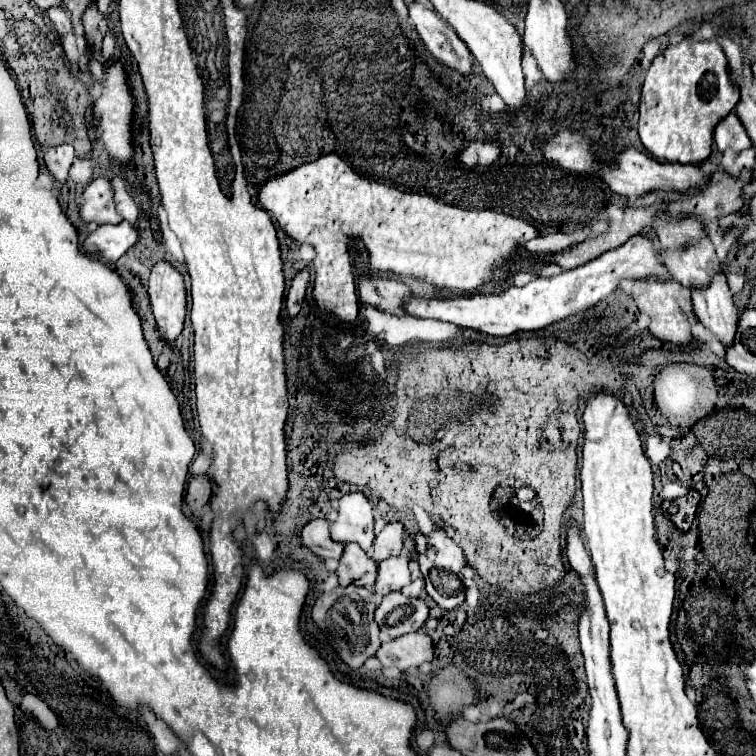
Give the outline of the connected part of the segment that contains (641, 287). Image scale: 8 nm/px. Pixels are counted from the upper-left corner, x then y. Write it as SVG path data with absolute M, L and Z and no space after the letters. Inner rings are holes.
M643 277L643 279L635 279L631 295L633 295L639 311L649 315L651 335L655 335L657 339L667 341L671 345L689 345L693 341L691 325L695 325L697 319L693 315L689 291L681 283L655 279L655 277Z

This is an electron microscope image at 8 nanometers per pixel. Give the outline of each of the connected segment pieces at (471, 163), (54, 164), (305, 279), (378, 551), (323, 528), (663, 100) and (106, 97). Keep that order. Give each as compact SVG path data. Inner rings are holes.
M471 139L471 143L457 151L457 161L463 163L465 167L475 167L475 165L493 165L501 155L501 149L499 145L493 141L493 143L487 143L483 139Z
M53 145L53 147L45 149L43 159L45 159L45 165L47 165L49 173L59 183L65 183L69 167L71 167L71 163L75 159L75 149L71 145Z
M305 267L293 277L293 285L287 293L287 313L289 313L289 317L295 317L301 311L307 287L309 287L309 269Z
M389 523L377 533L377 537L369 549L369 557L375 563L379 563L387 557L401 555L401 547L403 547L403 525L401 523Z
M325 519L309 521L301 531L301 543L321 559L339 559L343 545L331 541L329 523Z
M685 35L681 43L659 53L645 75L639 137L651 155L669 163L703 163L711 153L713 139L721 153L725 149L741 153L751 147L751 139L733 111L739 99L739 87L729 77L729 63L719 41L715 37L697 41Z
M107 63L105 65L105 77L103 77L103 95L93 103L93 111L101 115L101 145L103 149L123 163L127 163L133 157L131 147L131 115L135 109L135 101L131 97L131 91L127 87L127 75L121 67L121 63Z

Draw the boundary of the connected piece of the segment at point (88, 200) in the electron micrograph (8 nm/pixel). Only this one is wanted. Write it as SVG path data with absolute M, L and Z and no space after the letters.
M107 177L93 179L85 189L85 203L81 205L81 219L91 223L121 223L123 217L115 209L113 187Z

